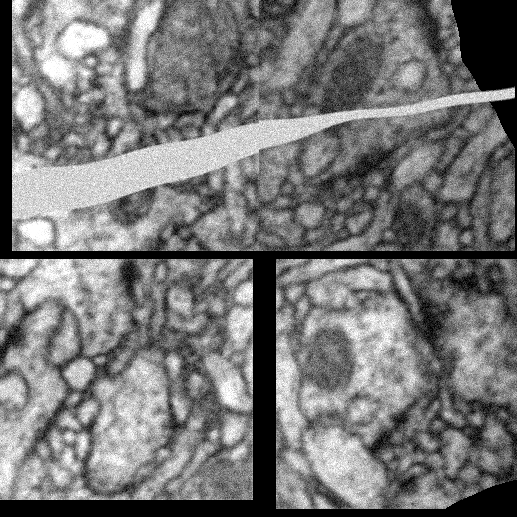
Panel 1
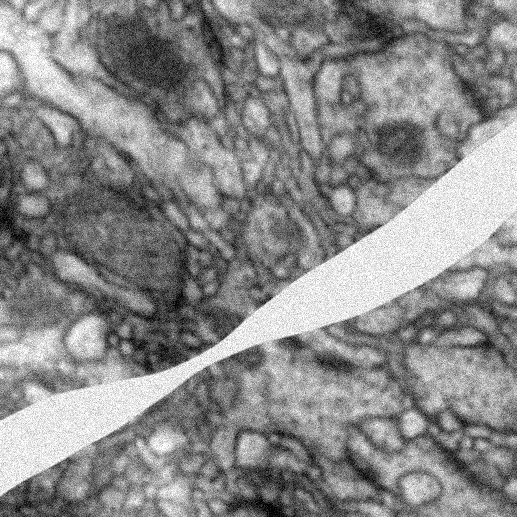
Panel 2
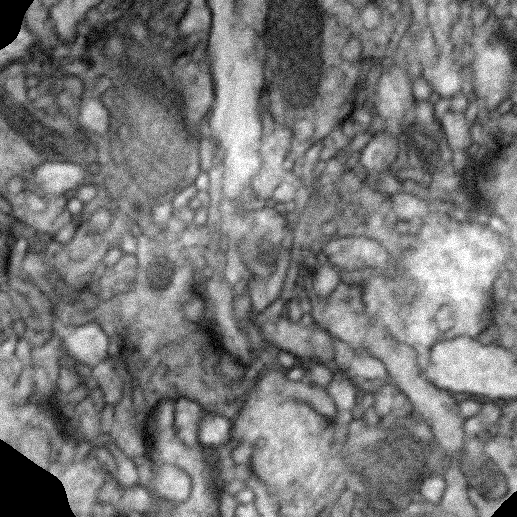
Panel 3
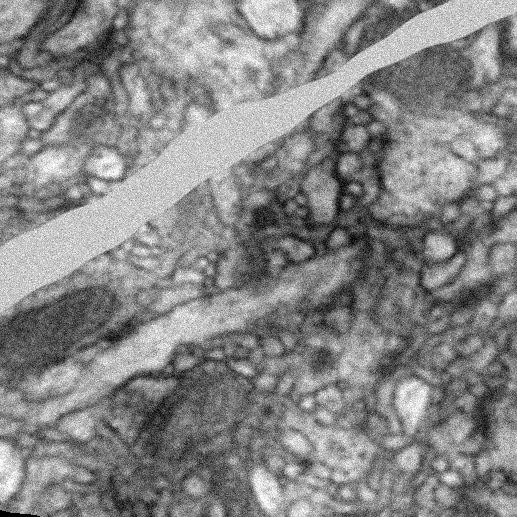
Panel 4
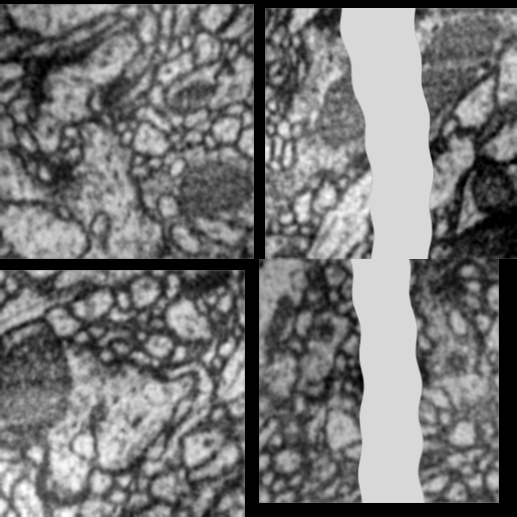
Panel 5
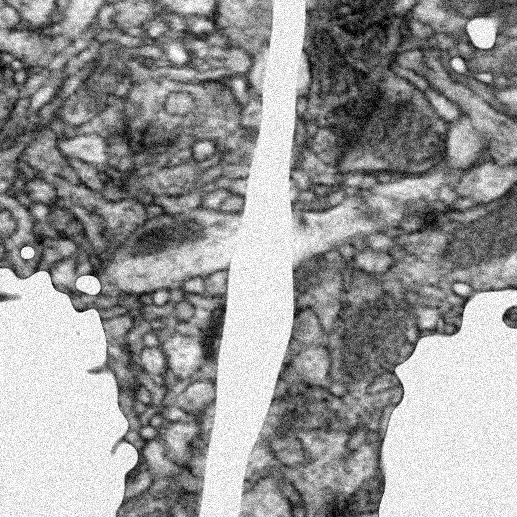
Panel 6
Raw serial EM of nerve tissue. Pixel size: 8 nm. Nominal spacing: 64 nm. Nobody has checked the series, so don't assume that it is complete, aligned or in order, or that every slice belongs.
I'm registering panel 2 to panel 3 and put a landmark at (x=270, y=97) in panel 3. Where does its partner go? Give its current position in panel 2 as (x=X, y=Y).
(x=163, y=111)

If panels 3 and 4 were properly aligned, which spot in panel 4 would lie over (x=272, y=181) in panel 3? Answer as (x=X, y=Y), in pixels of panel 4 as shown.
(x=188, y=289)

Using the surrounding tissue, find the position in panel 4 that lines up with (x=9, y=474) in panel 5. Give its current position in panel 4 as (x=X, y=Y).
(x=510, y=83)

